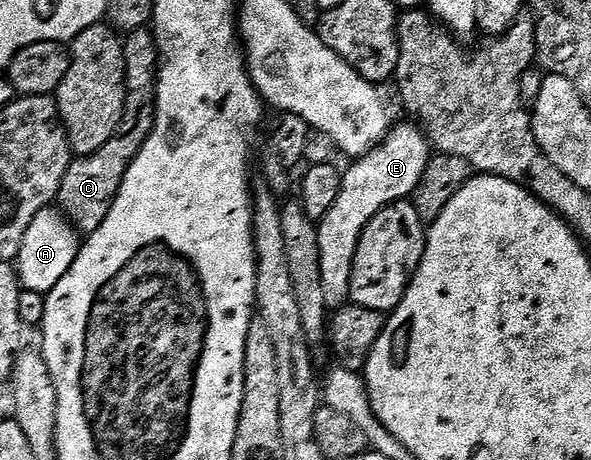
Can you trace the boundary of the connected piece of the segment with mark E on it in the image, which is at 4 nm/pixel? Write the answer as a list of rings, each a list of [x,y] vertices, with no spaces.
[[[409,122],[402,126],[394,125],[386,134],[385,140],[370,154],[356,159],[352,163],[353,167],[344,171],[339,200],[335,200],[327,216],[319,219],[319,260],[323,264],[323,292],[327,292],[327,304],[330,308],[349,302],[351,268],[363,228],[367,228],[369,221],[384,206],[408,199],[421,182],[427,168],[431,157],[431,143],[420,125]]]

